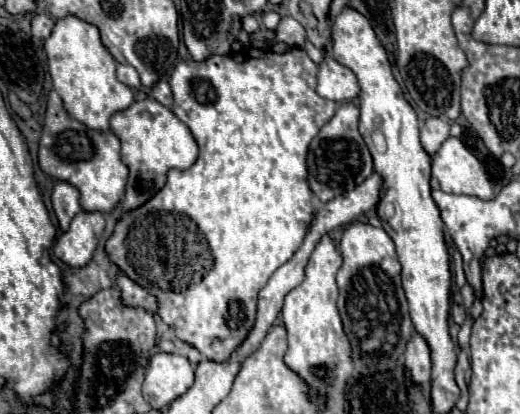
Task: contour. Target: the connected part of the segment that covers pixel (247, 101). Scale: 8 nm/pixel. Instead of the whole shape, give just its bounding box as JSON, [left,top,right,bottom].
[106,47,338,361]

